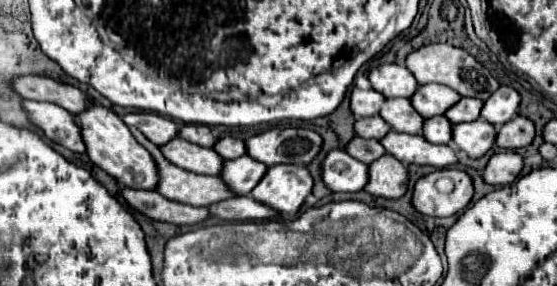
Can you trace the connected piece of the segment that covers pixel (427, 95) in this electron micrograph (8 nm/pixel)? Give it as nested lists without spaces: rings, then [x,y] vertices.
[[[420,85],[416,93],[412,95],[412,105],[422,117],[434,117],[434,115],[444,115],[452,105],[460,101],[460,93],[452,91],[446,85]]]

